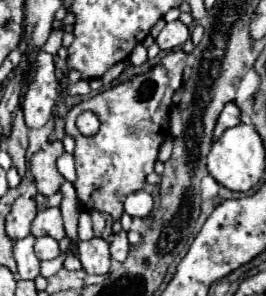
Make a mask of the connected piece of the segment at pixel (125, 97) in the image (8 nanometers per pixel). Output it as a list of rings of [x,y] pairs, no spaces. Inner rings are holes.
[[[182,49],[166,53],[166,57],[160,59],[160,63],[146,73],[148,79],[156,83],[156,95],[152,95],[148,103],[140,103],[140,99],[136,99],[136,91],[140,91],[140,83],[144,83],[144,75],[140,75],[140,79],[134,79],[132,83],[124,81],[90,99],[84,99],[68,111],[64,129],[66,129],[66,135],[70,135],[76,141],[76,147],[72,153],[76,161],[74,189],[82,211],[92,211],[92,209],[104,211],[112,215],[112,219],[120,221],[124,213],[124,199],[130,193],[142,191],[148,187],[146,175],[154,171],[158,149],[162,141],[168,137],[168,117],[170,117],[172,95],[182,83],[184,67],[186,67],[186,53]],[[82,111],[96,113],[102,123],[100,131],[92,137],[84,137],[76,129],[76,117]]]

